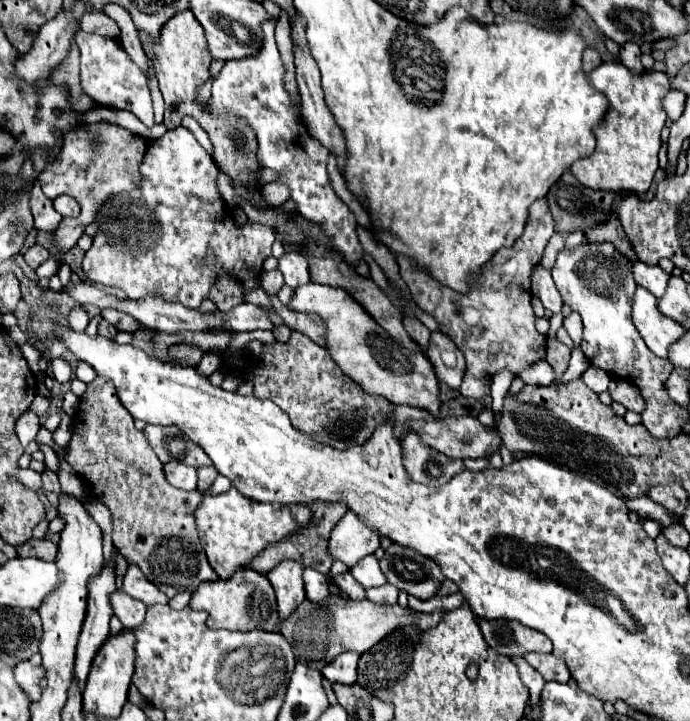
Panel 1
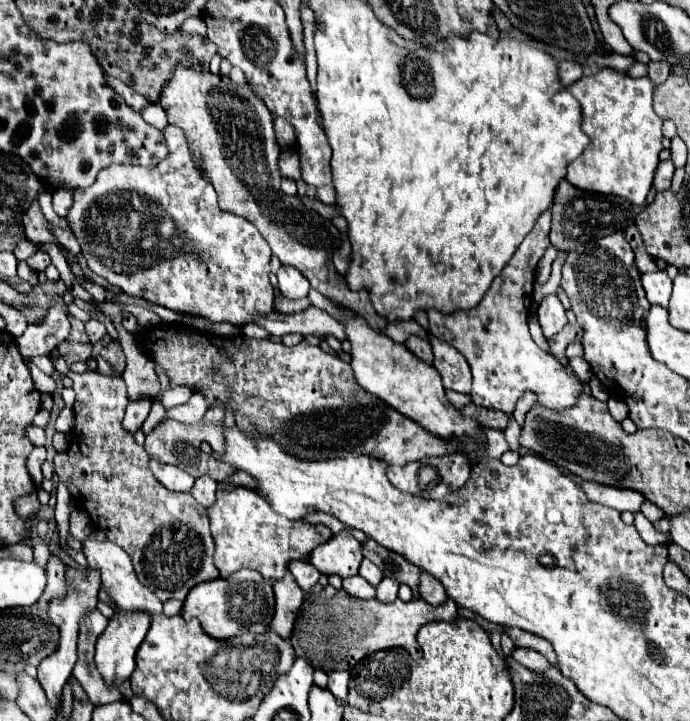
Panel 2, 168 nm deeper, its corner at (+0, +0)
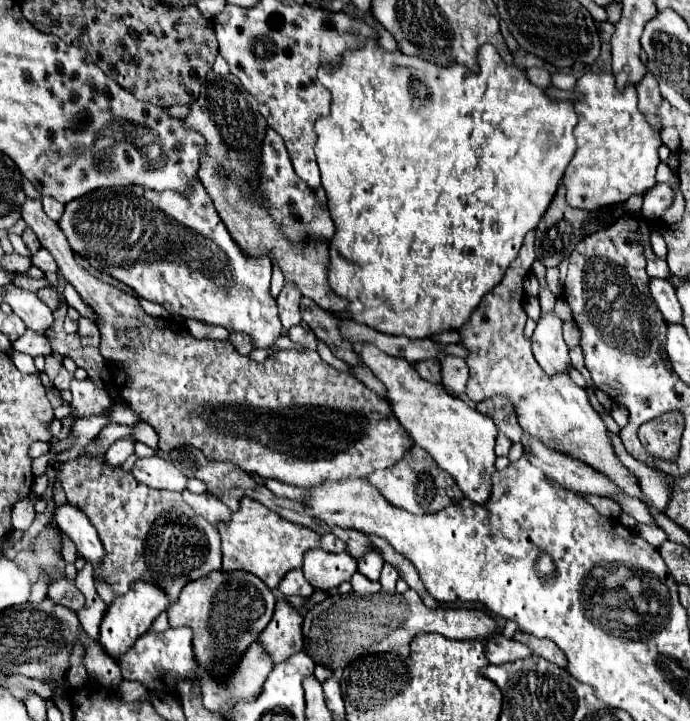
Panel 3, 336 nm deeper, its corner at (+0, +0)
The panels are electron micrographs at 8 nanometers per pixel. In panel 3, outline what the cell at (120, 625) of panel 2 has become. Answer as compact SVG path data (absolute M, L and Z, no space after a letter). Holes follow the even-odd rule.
M136 580L130 584L130 590L122 596L118 596L114 600L114 604L110 604L106 608L106 614L102 618L100 624L100 644L106 648L106 652L116 658L122 652L126 652L130 648L130 644L134 644L134 640L138 640L138 636L146 634L148 628L152 626L154 618L164 612L168 608L170 600L166 596L166 592L162 588L158 588L156 584L144 582L144 580Z

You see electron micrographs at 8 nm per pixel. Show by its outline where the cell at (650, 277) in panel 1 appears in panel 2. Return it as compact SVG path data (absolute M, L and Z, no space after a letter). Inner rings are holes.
M666 270L642 274L642 286L646 290L646 298L650 304L658 304L664 308L668 306L670 292L672 292L672 280L668 278Z

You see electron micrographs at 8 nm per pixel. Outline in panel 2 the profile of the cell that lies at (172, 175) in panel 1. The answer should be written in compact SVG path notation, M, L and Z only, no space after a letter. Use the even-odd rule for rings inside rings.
M166 126L164 138L170 150L164 160L148 168L122 164L104 168L92 186L74 190L74 208L70 208L66 218L82 246L88 268L108 284L174 312L190 312L244 326L250 322L250 314L274 310L272 284L268 280L272 250L252 222L220 210L216 190L204 178L202 166L194 162L184 130Z

